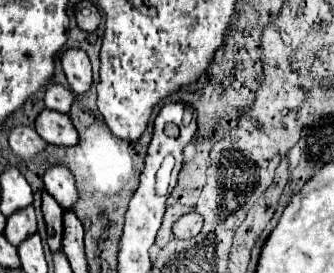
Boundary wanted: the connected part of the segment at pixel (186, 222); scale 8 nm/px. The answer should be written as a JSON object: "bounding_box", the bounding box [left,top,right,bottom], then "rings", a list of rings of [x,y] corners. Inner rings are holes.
{"bounding_box":[173,212,203,238],"rings":[[[189,212],[179,216],[179,220],[173,224],[173,234],[177,238],[191,238],[199,234],[203,228],[203,218],[197,212]]]}

